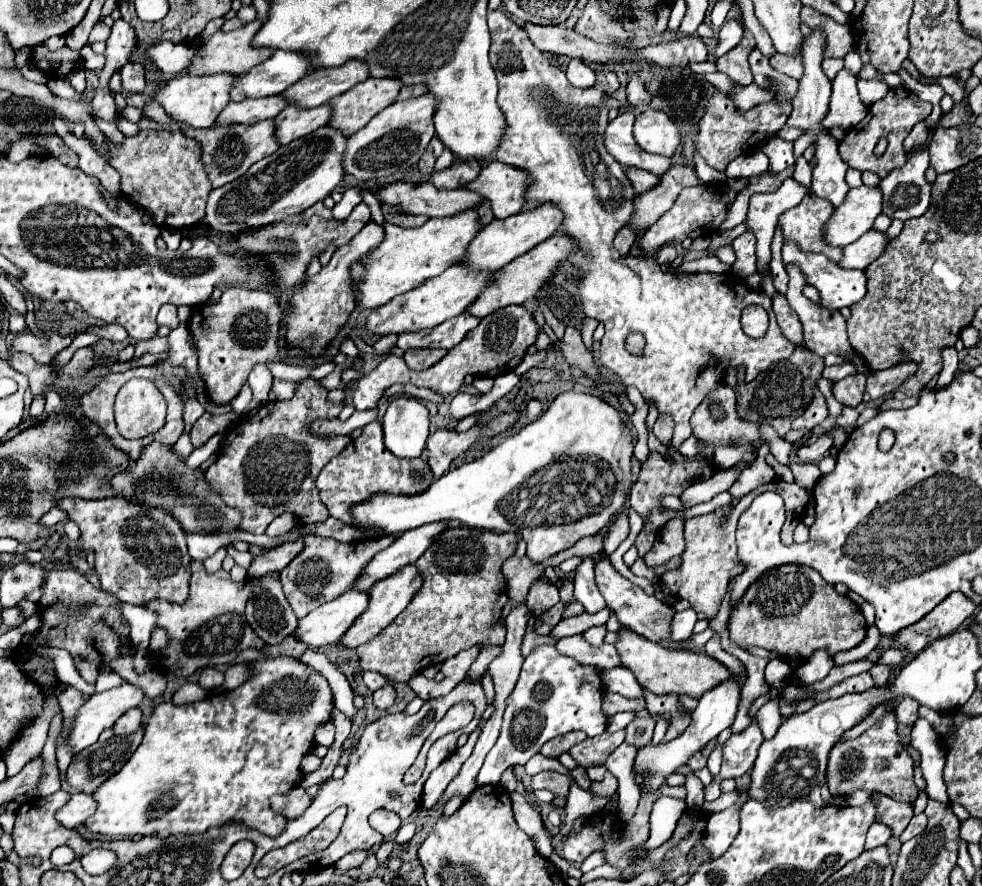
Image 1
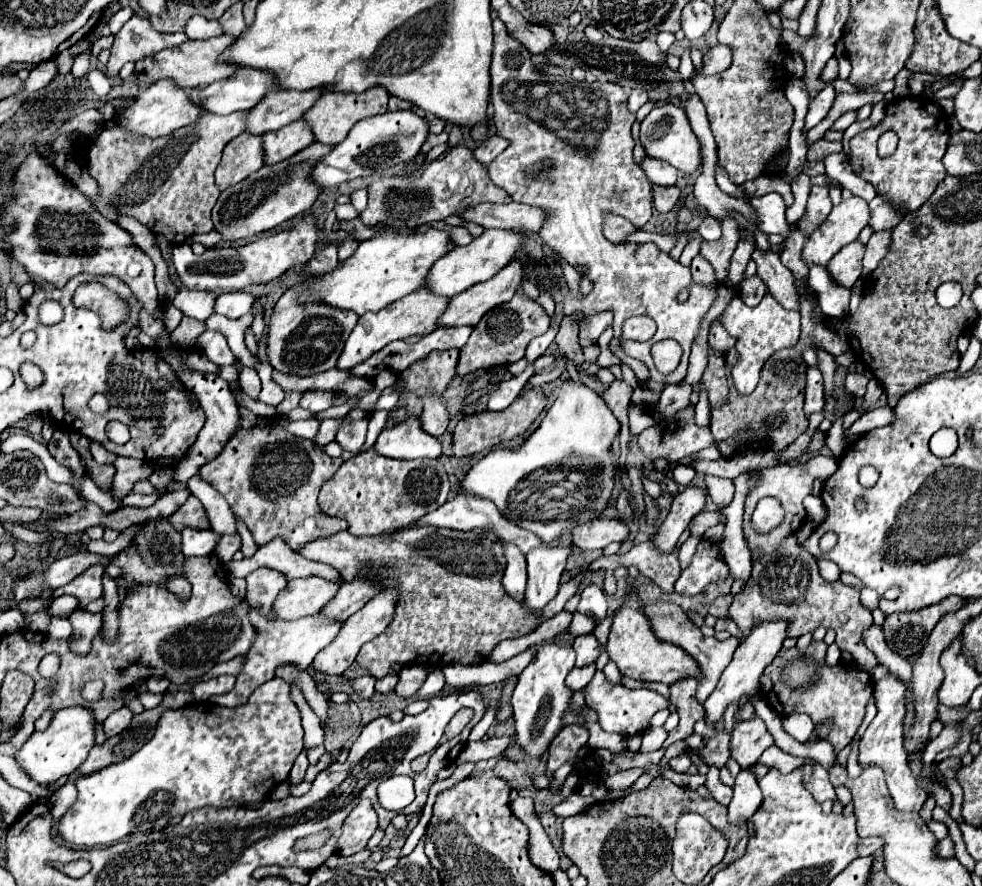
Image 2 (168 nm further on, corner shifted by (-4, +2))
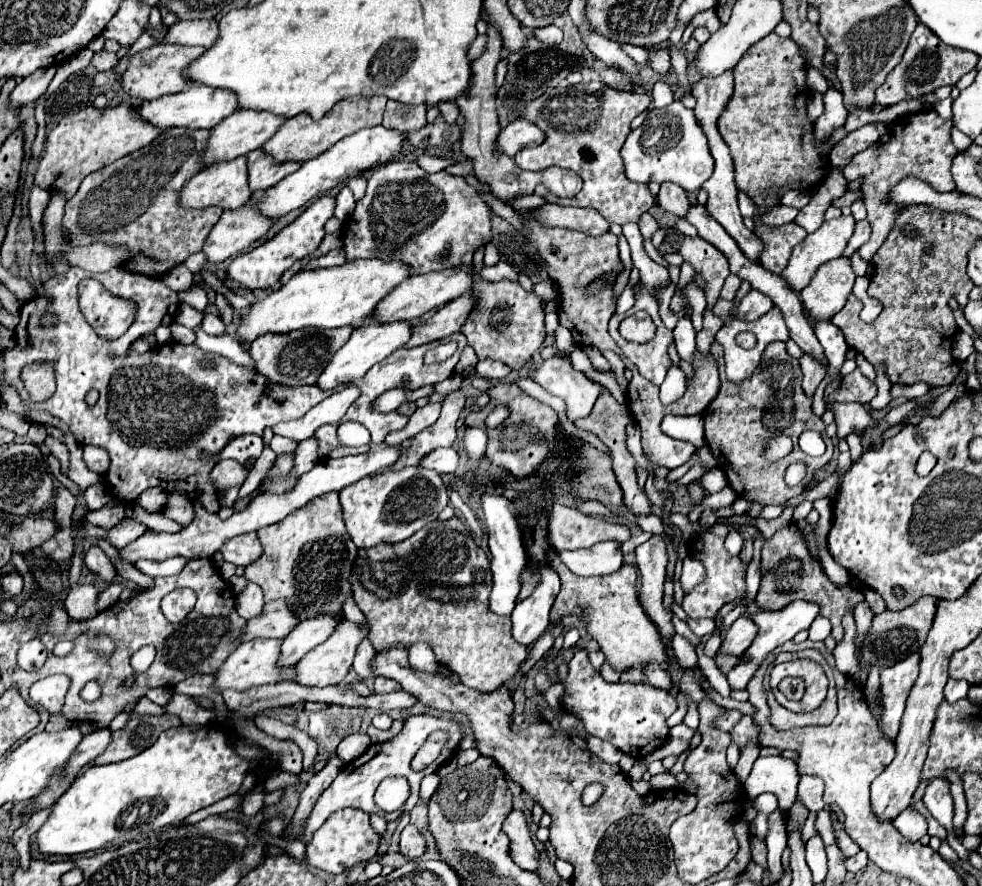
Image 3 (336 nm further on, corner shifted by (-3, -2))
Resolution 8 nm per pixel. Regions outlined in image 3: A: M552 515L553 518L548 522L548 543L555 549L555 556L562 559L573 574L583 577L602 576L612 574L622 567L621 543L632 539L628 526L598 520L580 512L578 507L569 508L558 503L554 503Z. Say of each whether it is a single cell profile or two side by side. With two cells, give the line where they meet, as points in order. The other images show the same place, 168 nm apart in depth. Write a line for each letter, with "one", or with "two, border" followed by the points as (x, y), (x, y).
A: two, border (620, 543), (614, 539), (607, 539), (598, 541), (587, 548), (560, 548), (555, 550)

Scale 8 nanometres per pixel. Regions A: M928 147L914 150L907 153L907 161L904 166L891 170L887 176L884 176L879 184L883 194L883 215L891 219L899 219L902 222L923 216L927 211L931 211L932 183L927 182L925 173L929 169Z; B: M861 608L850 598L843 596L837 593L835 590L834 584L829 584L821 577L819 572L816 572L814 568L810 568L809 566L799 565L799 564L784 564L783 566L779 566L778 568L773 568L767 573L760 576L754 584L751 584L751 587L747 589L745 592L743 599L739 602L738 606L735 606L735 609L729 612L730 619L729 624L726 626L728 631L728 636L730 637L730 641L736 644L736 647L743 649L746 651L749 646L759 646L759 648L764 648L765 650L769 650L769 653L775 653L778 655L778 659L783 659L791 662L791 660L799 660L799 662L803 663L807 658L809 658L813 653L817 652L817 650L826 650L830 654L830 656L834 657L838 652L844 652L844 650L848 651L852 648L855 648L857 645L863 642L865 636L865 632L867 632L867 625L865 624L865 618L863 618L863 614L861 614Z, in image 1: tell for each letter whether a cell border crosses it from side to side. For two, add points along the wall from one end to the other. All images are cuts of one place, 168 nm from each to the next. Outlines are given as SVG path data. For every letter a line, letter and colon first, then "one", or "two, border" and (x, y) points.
A: one
B: one

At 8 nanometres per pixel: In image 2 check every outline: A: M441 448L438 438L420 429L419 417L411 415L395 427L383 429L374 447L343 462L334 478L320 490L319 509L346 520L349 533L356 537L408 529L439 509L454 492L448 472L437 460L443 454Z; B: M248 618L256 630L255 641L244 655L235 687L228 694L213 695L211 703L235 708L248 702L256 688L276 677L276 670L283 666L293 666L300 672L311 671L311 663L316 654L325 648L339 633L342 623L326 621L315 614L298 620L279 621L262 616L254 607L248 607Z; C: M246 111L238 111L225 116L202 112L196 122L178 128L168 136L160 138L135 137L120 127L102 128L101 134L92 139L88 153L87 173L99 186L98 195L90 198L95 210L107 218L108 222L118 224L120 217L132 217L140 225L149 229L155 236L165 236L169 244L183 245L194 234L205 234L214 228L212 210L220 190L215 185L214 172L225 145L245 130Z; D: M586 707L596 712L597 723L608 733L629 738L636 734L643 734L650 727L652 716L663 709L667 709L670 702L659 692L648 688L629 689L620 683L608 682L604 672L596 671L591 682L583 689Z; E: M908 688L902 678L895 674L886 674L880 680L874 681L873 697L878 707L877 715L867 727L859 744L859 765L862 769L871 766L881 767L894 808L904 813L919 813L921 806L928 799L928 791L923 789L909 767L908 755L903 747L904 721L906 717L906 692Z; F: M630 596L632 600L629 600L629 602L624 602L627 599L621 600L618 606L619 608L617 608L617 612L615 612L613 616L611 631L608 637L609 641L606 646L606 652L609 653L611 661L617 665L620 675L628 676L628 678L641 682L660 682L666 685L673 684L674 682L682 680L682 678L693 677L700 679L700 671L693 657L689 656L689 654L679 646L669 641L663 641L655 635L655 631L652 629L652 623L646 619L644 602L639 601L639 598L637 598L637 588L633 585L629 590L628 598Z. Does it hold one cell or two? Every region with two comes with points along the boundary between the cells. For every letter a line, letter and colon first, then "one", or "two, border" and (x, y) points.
A: two, border (374, 447), (377, 453), (385, 457), (395, 457), (397, 459), (427, 457), (436, 459)
B: one
C: one
D: one
E: one
F: one

